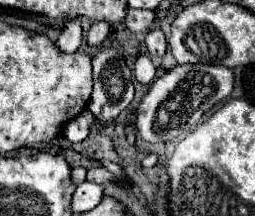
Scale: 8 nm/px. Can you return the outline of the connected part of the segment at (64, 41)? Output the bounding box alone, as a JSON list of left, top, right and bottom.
[56,21,82,53]

